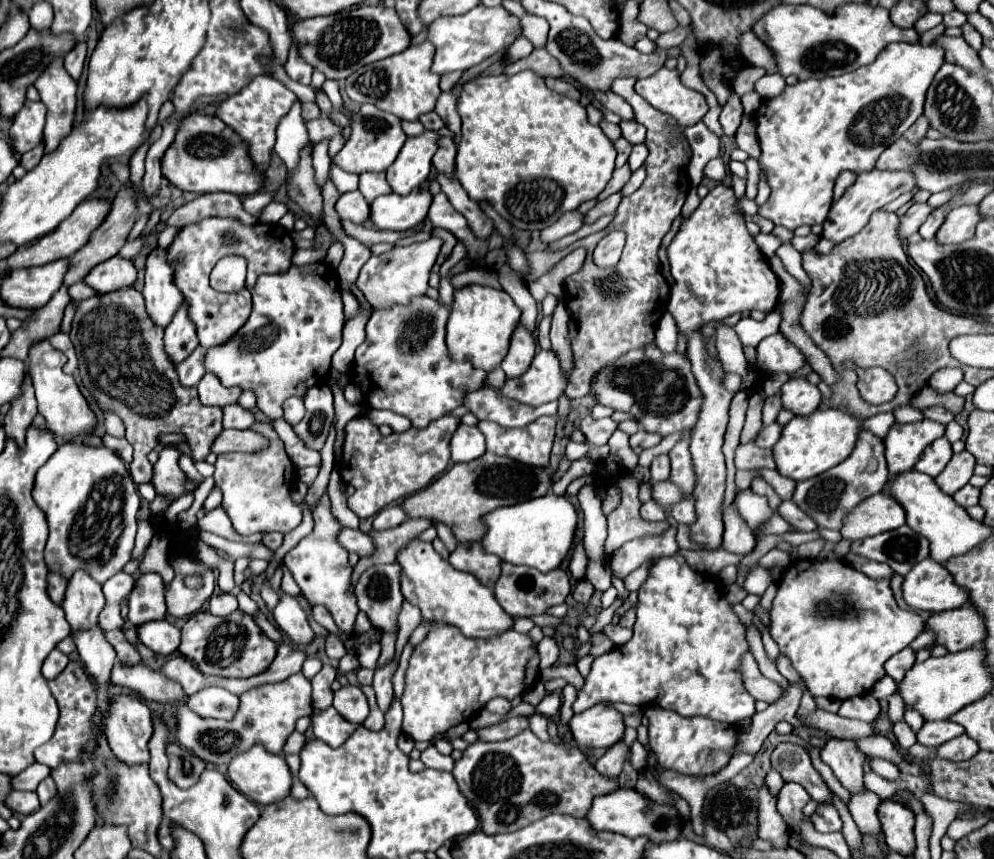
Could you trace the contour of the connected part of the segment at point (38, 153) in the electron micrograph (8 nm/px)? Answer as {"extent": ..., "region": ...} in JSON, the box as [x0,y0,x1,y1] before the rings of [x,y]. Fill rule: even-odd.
{"extent":[20,143,42,171],"region":[[[40,143],[40,147],[36,147],[36,149],[32,149],[32,151],[28,151],[28,153],[24,153],[22,157],[20,157],[20,165],[26,169],[26,171],[30,171],[30,169],[34,169],[38,163],[40,163],[40,159],[42,159],[42,143]]]}

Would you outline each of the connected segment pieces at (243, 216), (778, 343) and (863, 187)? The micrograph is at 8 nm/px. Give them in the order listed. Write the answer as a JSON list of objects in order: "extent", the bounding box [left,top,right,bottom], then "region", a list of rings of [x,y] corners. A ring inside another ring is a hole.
[{"extent":[166,193,258,229],"region":[[[206,193],[196,197],[194,201],[176,209],[166,225],[174,225],[178,229],[186,225],[194,225],[206,217],[234,217],[242,221],[242,225],[256,225],[258,219],[248,215],[242,207],[242,201],[234,193]]]},{"extent":[756,332,806,373],"region":[[[780,332],[764,338],[756,347],[757,364],[768,367],[772,373],[794,373],[804,367],[806,359],[794,345],[782,339]]]},{"extent":[822,169,916,243],"region":[[[872,169],[870,173],[858,173],[854,185],[850,185],[844,195],[832,203],[830,207],[830,213],[824,221],[824,231],[822,231],[822,237],[824,239],[830,239],[834,243],[840,243],[852,235],[856,235],[870,219],[870,215],[876,211],[876,209],[882,209],[886,203],[894,201],[896,197],[900,197],[902,193],[908,193],[916,187],[914,183],[914,173],[910,171],[876,171]]]}]

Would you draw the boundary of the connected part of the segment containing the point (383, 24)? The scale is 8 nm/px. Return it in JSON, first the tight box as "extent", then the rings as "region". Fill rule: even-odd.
{"extent":[292,5,410,81],"region":[[[364,5],[328,17],[312,17],[296,21],[292,25],[292,35],[298,43],[304,61],[314,69],[322,71],[328,79],[336,81],[346,79],[350,73],[354,73],[354,69],[360,69],[362,65],[370,65],[374,61],[404,51],[410,43],[410,35],[400,23],[396,11],[382,5],[378,7]]]}

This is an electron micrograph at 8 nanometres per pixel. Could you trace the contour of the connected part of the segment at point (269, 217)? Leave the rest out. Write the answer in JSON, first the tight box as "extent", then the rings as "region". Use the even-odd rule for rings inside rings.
{"extent":[260,201,286,223],"region":[[[272,201],[270,205],[264,207],[262,215],[260,215],[260,223],[278,223],[284,215],[286,215],[286,205],[278,203],[278,201]]]}

